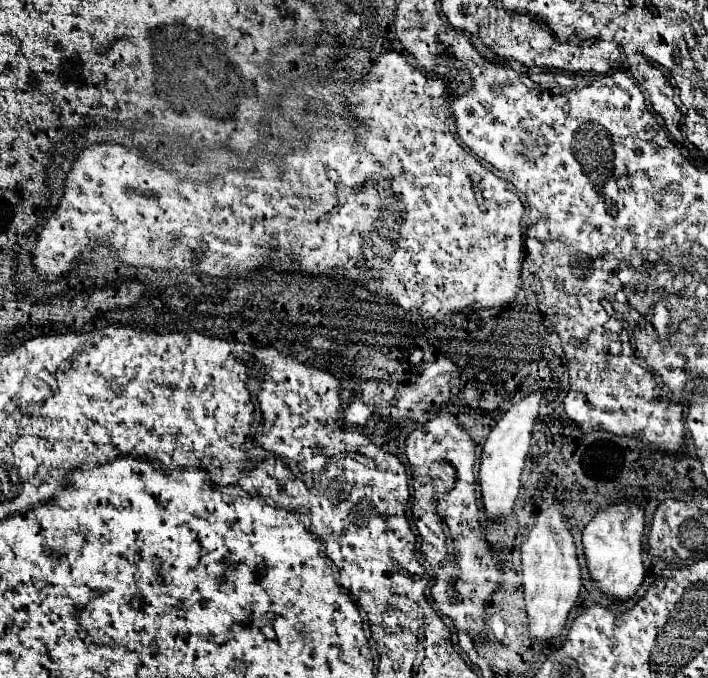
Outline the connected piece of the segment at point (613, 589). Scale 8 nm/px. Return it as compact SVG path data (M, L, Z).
M622 500L600 508L596 516L586 524L582 532L584 556L588 560L588 570L592 580L598 582L600 590L608 594L612 600L628 600L636 594L638 586L644 580L644 548L642 536L646 528L644 508L638 504L626 504Z

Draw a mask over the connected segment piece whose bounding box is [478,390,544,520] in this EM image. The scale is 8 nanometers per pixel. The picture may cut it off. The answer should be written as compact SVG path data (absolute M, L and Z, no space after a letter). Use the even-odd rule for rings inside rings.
M534 390L532 394L522 398L518 404L514 404L510 410L506 410L504 416L500 418L500 422L496 424L496 432L490 434L492 440L488 442L488 446L484 444L478 478L480 478L480 486L482 486L482 502L486 508L486 516L490 520L506 518L512 512L514 500L516 500L518 490L520 490L520 474L522 474L526 456L530 452L532 428L534 428L536 418L538 418L538 408L540 408L542 396L544 396L542 392ZM486 454L500 456L500 458L486 458Z

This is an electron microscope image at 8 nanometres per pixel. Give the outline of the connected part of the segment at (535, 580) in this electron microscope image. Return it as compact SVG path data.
M556 498L548 510L540 512L536 524L530 530L530 536L522 542L522 576L524 576L524 604L528 612L528 626L530 634L540 642L550 642L556 638L566 618L578 600L582 588L582 568L578 564L576 542L572 532L564 522L564 502Z

